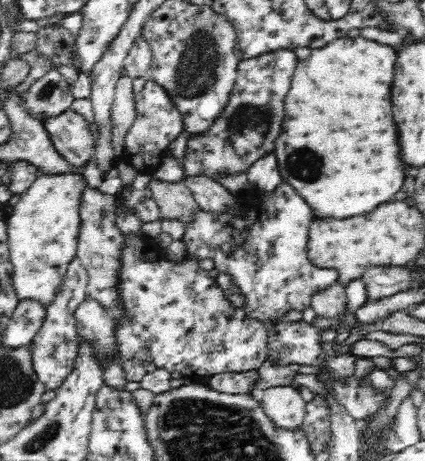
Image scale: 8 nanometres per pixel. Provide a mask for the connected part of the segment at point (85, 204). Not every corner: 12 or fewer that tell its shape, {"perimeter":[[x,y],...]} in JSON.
{"perimeter":[[82,195],[77,254],[87,296],[116,304],[123,235],[112,195]]}

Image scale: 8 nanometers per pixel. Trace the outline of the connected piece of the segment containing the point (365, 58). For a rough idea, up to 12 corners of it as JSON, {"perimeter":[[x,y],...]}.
{"perimeter":[[360,34],[297,62],[274,142],[316,218],[404,182],[397,51]]}

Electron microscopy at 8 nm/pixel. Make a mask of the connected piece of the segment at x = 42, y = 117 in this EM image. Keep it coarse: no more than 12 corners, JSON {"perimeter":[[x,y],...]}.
{"perimeter":[[52,69],[22,92],[43,125],[70,110],[71,84]]}

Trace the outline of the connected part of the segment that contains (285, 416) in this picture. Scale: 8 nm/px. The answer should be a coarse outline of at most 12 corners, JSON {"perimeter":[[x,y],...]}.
{"perimeter":[[272,386],[258,394],[276,426],[294,430],[306,403],[298,388]]}

